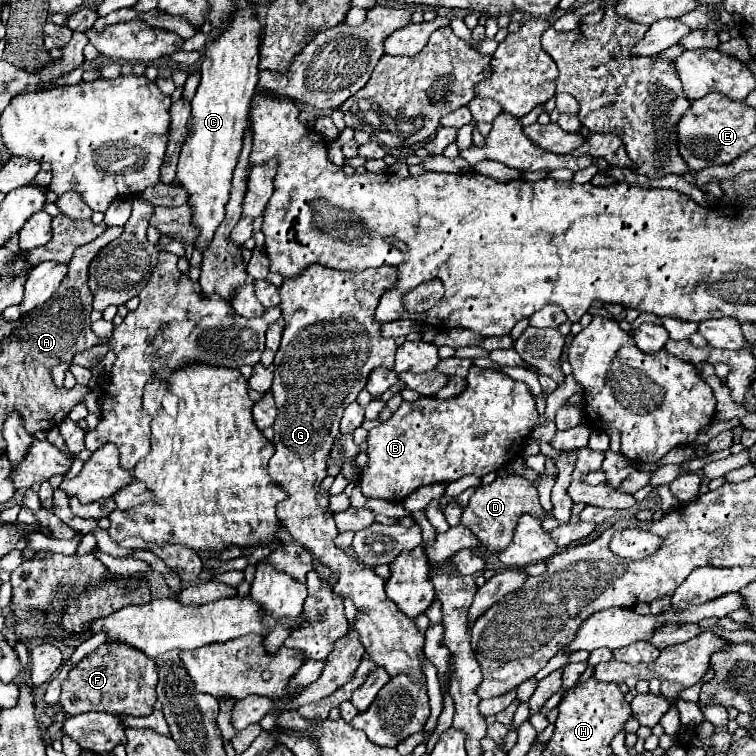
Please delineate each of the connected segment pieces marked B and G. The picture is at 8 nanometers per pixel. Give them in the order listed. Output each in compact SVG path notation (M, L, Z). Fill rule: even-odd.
M472 366L466 378L466 390L452 400L420 398L418 402L402 402L388 422L372 428L368 434L368 468L360 472L360 490L366 498L382 498L402 502L420 486L434 482L454 482L462 476L474 474L478 478L498 470L510 458L518 458L522 442L530 436L532 424L538 420L534 396L526 382L512 380L510 376Z
M314 264L312 268L306 268L304 274L300 274L296 280L284 280L280 288L280 310L284 322L282 330L282 342L274 358L274 384L272 394L278 408L278 416L274 422L274 448L276 454L270 460L270 476L284 486L288 492L288 500L280 502L278 518L286 526L286 530L294 536L296 542L300 542L320 564L328 566L332 572L338 572L338 582L334 584L334 592L342 598L350 598L358 610L370 610L368 614L358 612L354 630L360 634L360 642L364 644L368 656L376 666L384 668L390 676L408 674L412 682L424 684L424 634L416 628L414 620L404 616L388 598L384 592L384 580L374 574L372 568L364 568L350 552L344 552L336 548L334 538L338 536L338 528L334 524L334 513L329 508L329 497L320 493L320 484L326 478L328 468L328 456L332 450L332 444L338 436L338 426L342 420L342 414L348 404L356 400L356 396L362 392L362 388L368 382L368 376L374 368L394 368L394 352L396 342L390 338L382 338L380 328L382 324L374 318L376 304L384 290L392 286L392 280L396 280L396 268L368 268L358 274L332 270L326 266Z

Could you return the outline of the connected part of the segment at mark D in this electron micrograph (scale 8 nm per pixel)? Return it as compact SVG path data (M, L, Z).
M504 476L504 478L496 478L488 486L476 488L476 492L470 498L470 504L462 512L462 524L476 534L484 552L496 554L512 542L516 522L522 514L532 514L536 518L546 516L544 508L538 502L538 492L528 480L524 480L520 476Z

